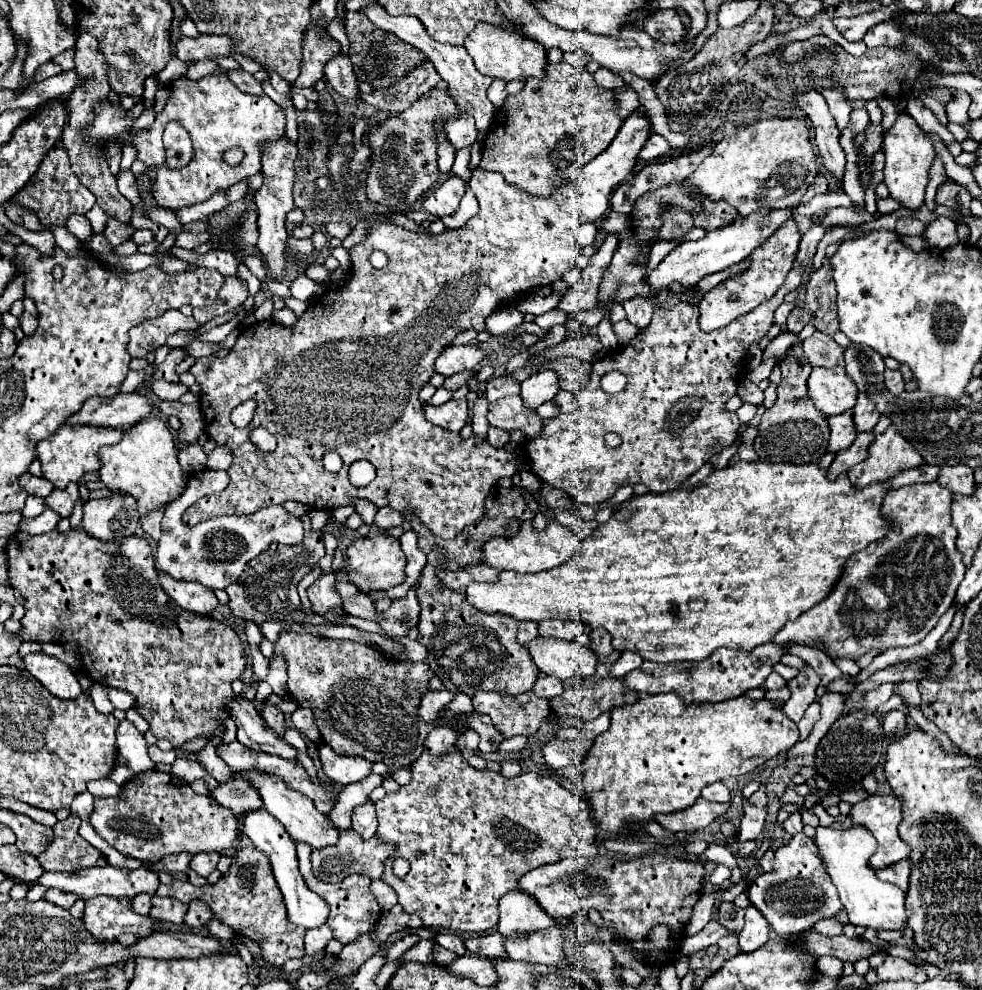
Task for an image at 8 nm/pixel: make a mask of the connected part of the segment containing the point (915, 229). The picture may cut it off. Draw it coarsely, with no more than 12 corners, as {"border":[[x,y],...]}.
{"border":[[901,217],[899,235],[923,235],[925,225],[915,217]]}

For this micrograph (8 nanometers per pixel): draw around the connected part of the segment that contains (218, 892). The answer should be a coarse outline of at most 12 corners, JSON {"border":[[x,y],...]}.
{"border":[[243,847],[215,885],[159,885],[203,901],[215,919],[259,943],[265,965],[303,957],[269,857]]}

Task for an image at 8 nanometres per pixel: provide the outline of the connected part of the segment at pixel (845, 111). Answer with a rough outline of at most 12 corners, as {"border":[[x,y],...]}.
{"border":[[817,87],[825,97],[839,129],[849,125],[859,103],[849,101],[839,89]]}

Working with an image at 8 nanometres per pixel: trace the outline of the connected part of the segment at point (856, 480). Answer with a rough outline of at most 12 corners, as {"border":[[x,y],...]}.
{"border":[[893,425],[853,467],[855,487],[919,467],[923,457]]}

